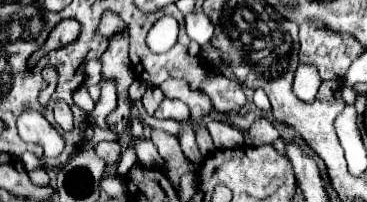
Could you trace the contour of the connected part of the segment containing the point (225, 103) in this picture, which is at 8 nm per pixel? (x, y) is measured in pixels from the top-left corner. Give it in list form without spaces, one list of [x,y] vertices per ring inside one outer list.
[[[228,77],[206,79],[202,85],[202,91],[210,97],[214,111],[218,113],[232,113],[232,111],[246,107],[248,103],[242,87]]]

